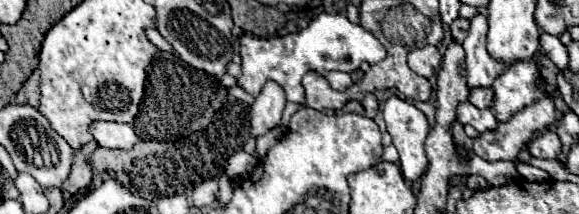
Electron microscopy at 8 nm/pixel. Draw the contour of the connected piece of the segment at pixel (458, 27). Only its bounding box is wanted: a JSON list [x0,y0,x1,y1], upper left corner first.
[451,17,469,43]

